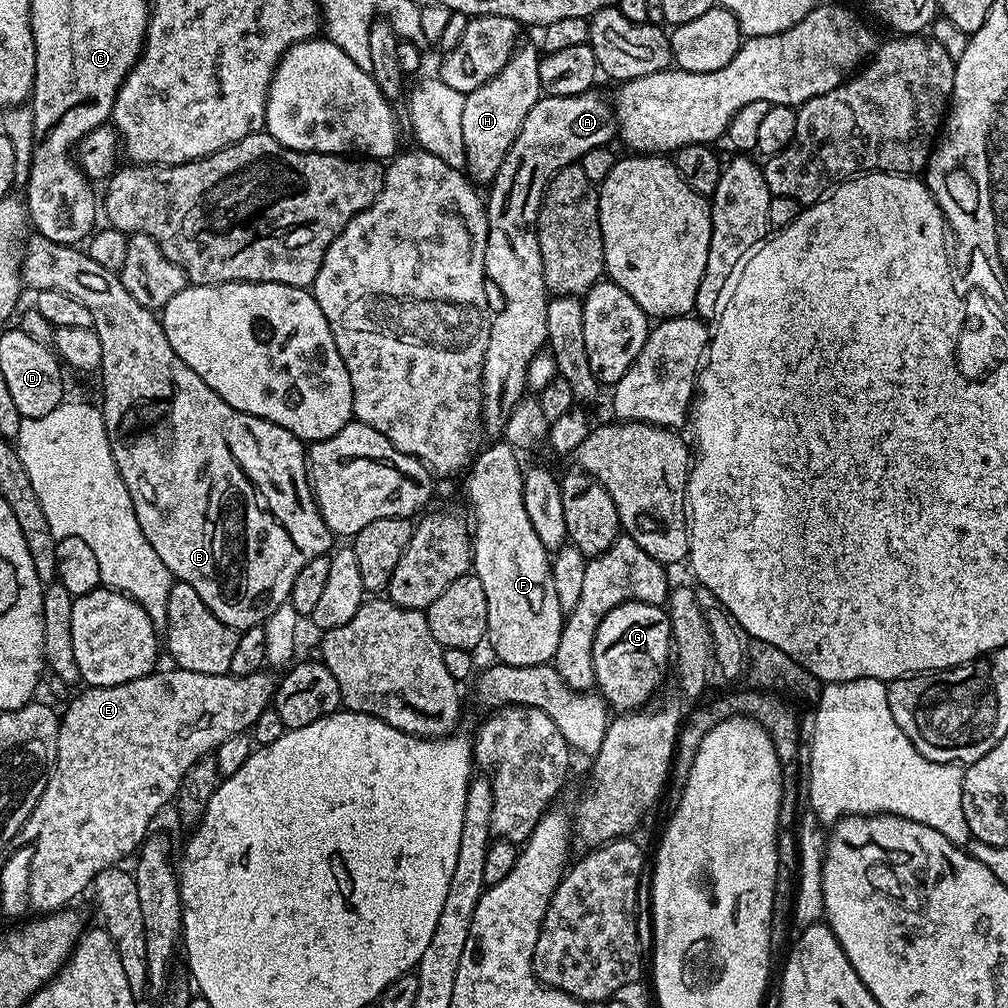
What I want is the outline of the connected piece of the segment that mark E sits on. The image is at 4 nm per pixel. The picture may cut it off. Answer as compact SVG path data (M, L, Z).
M169 668L170 670L153 670L148 674L144 675L142 678L132 679L130 682L119 684L118 686L114 687L94 687L88 686L85 687L83 690L84 692L78 693L65 705L65 712L61 713L60 719L60 726L59 726L59 734L56 736L56 761L53 764L51 778L47 780L46 790L42 792L42 797L40 797L39 802L35 804L34 810L31 812L30 818L23 824L20 828L18 834L14 836L7 844L10 848L14 848L18 850L20 848L25 848L28 845L34 845L34 857L32 859L32 868L30 868L30 884L29 884L29 898L30 900L36 900L36 903L31 905L31 909L36 911L40 914L51 914L53 912L57 912L64 907L67 907L69 904L68 902L72 901L78 894L84 893L89 889L91 882L94 877L98 873L101 872L102 869L106 869L109 867L113 867L118 863L121 863L123 860L122 858L130 855L131 857L138 849L140 844L142 844L149 833L149 826L154 818L154 816L168 803L168 805L175 799L178 795L178 791L187 777L187 774L191 770L192 767L195 766L198 762L201 762L205 759L208 755L211 755L218 746L222 744L225 740L230 737L241 735L246 731L251 729L252 724L254 721L258 720L259 714L262 714L267 707L271 705L273 698L275 697L275 681L271 680L271 678L266 675L266 672L259 671L255 672L252 675L244 675L244 676L233 676L231 673L224 673L222 675L208 675L208 674L198 674L197 671L186 671L184 669L177 669L177 668Z

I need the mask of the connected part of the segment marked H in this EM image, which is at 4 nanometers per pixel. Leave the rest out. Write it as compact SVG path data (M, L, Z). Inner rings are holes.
M521 43L510 58L510 62L506 62L506 66L502 66L502 70L498 70L494 78L490 78L482 86L478 86L478 90L467 93L464 97L462 106L462 146L466 150L464 168L477 185L491 185L514 138L518 138L518 130L522 130L522 122L526 122L526 114L530 114L530 110L541 98L538 66L542 56L537 45L532 44Z

